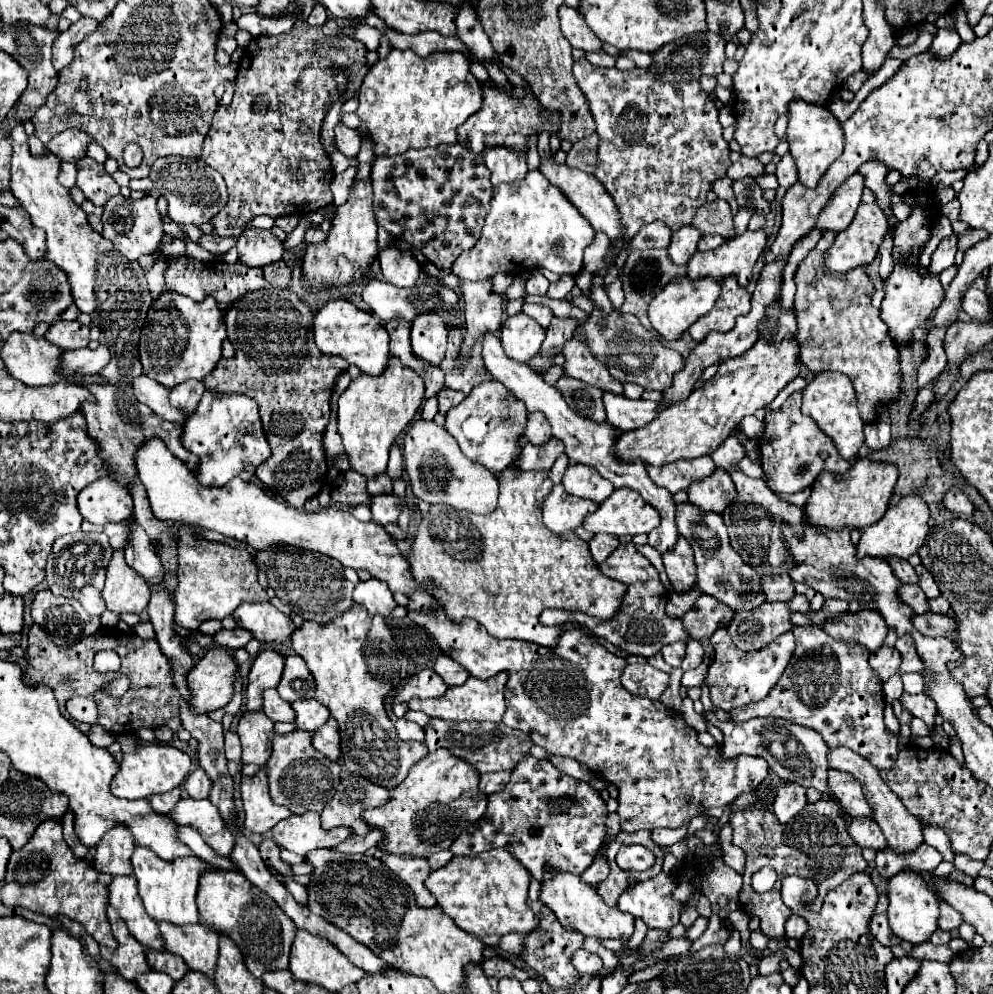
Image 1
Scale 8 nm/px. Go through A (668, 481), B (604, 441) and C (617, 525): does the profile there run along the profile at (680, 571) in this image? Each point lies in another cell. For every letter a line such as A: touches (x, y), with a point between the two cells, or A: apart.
A: apart
B: touches (674, 548)
C: apart

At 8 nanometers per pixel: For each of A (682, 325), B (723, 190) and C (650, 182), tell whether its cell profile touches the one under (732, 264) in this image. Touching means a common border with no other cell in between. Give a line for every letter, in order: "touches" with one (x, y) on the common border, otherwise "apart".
A: touches (702, 277)
B: apart
C: apart

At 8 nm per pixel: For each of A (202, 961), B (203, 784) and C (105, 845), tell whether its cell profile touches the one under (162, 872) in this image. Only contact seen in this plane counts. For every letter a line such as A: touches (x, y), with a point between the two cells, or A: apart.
A: touches (177, 924)
B: apart
C: touches (130, 859)

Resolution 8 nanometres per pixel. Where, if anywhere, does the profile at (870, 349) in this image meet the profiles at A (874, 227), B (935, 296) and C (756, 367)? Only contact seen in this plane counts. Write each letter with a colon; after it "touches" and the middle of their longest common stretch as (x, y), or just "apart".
A: touches (829, 269)
B: touches (887, 328)
C: touches (793, 335)

